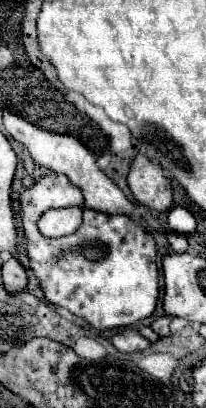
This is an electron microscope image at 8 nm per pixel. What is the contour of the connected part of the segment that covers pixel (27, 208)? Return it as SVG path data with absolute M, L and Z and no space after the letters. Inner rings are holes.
M50 173L44 175L34 183L34 187L22 191L20 195L22 205L22 225L26 233L26 249L30 259L30 269L38 277L38 283L42 291L46 293L46 299L68 309L70 313L86 319L96 329L116 329L116 327L128 327L142 319L148 319L158 301L158 267L156 267L156 241L150 231L144 231L136 221L132 221L128 215L106 215L94 209L84 207L84 221L78 227L74 235L60 237L60 239L48 239L44 237L36 223L40 215L52 207L66 207L66 205L82 205L82 193L66 175Z

